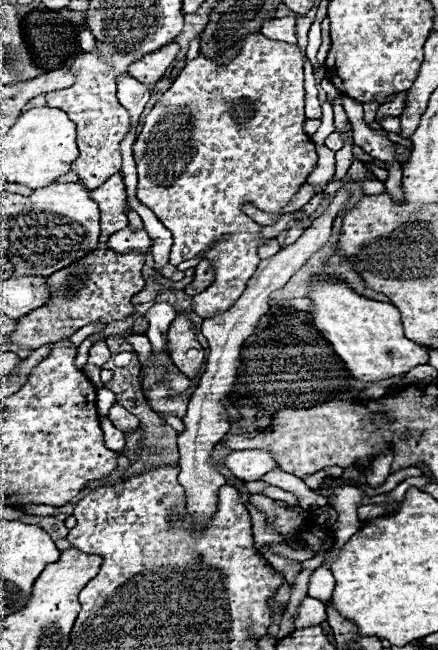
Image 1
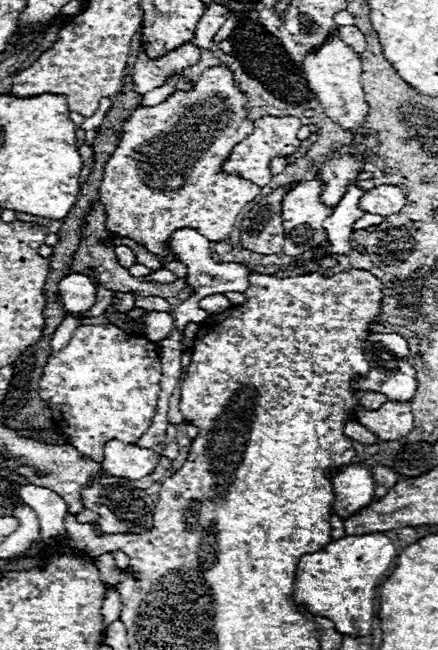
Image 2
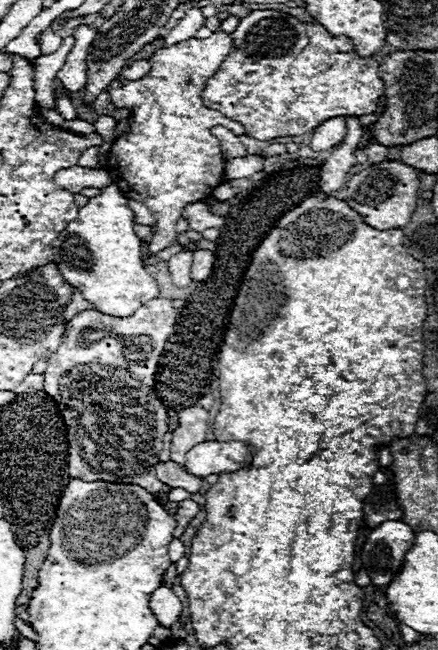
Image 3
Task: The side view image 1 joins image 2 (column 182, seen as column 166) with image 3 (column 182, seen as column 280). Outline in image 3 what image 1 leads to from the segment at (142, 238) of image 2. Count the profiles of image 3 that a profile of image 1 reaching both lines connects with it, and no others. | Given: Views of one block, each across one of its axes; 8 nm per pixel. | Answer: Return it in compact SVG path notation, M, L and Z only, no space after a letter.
M214 32L210 38L198 40L190 38L170 48L160 48L148 62L152 64L152 70L142 80L124 80L116 78L106 90L112 94L112 102L116 102L118 108L128 108L134 114L134 122L128 134L122 134L114 140L112 150L108 154L108 172L112 182L122 190L126 198L138 200L156 218L154 226L154 238L148 244L150 254L168 248L176 242L176 220L182 216L182 210L186 204L200 202L208 198L218 184L224 180L224 156L220 150L220 140L210 132L214 126L226 126L236 136L242 136L244 130L238 122L232 122L218 110L206 108L202 102L202 90L206 80L216 72L220 62L228 56L228 50L232 48L232 36L226 32Z

